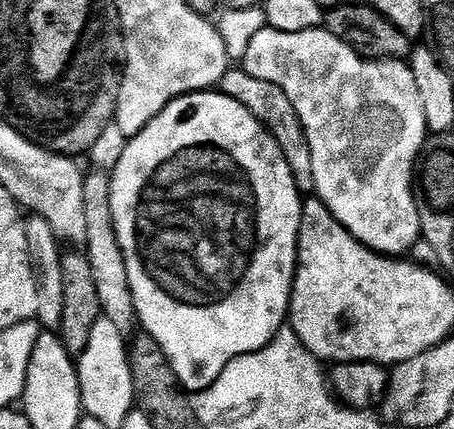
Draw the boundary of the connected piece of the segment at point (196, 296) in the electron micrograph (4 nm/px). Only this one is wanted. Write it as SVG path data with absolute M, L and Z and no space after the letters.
M202 91L176 97L163 112L151 119L151 123L147 123L147 127L143 127L143 131L139 131L139 135L128 138L122 158L111 170L109 186L113 226L119 235L123 259L127 259L127 279L131 283L140 328L159 343L182 389L190 394L201 393L219 379L223 367L227 367L231 359L259 351L286 324L293 274L297 271L297 240L303 204L303 194L297 188L295 175L279 143L261 126L259 119L243 107L243 103L235 103L235 99L220 91Z

